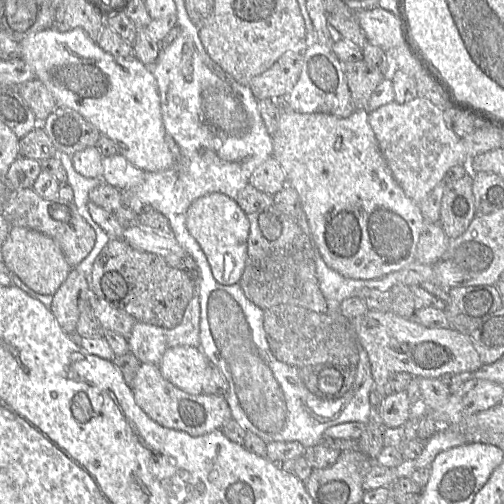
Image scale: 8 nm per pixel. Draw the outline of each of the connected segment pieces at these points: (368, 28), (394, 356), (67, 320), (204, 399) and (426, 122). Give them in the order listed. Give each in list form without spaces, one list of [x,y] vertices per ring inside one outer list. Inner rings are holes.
[[[380,7],[367,10],[356,10],[361,28],[369,42],[385,50],[403,44],[406,47],[405,27],[396,11],[394,14]]]
[[[371,309],[350,321],[360,345],[367,352],[373,377],[370,416],[361,436],[357,439],[358,449],[375,461],[384,448],[386,427],[381,418],[381,405],[385,397],[384,387],[391,375],[399,372],[407,372],[413,378],[439,378],[445,374],[467,375],[479,370],[483,363],[469,334],[453,328],[428,328],[414,320],[402,318],[392,311]]]
[[[71,269],[66,280],[53,295],[50,311],[66,334],[76,334],[80,313],[90,306],[90,292],[87,279]]]
[[[141,363],[133,383],[129,386],[142,410],[166,428],[183,431],[191,436],[201,436],[220,430],[231,419],[231,410],[225,396],[186,393],[168,382],[156,364]]]
[[[418,96],[404,104],[385,104],[370,112],[369,123],[393,177],[417,204],[443,181],[450,168],[470,160],[463,139],[448,127],[444,110],[426,98]]]

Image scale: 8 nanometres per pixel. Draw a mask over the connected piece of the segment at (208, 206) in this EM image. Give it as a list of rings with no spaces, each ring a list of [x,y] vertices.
[[[220,192],[199,197],[187,210],[186,226],[205,253],[215,280],[222,285],[239,284],[247,259],[250,222],[236,200]]]

